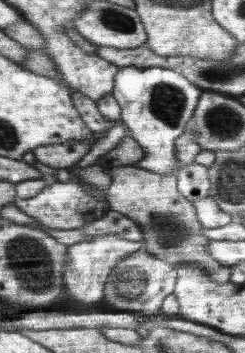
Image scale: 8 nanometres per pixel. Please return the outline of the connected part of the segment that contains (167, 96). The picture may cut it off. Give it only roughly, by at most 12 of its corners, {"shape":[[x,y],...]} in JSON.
{"shape":[[118,70],[113,97],[145,155],[176,174],[201,90],[175,70]]}

